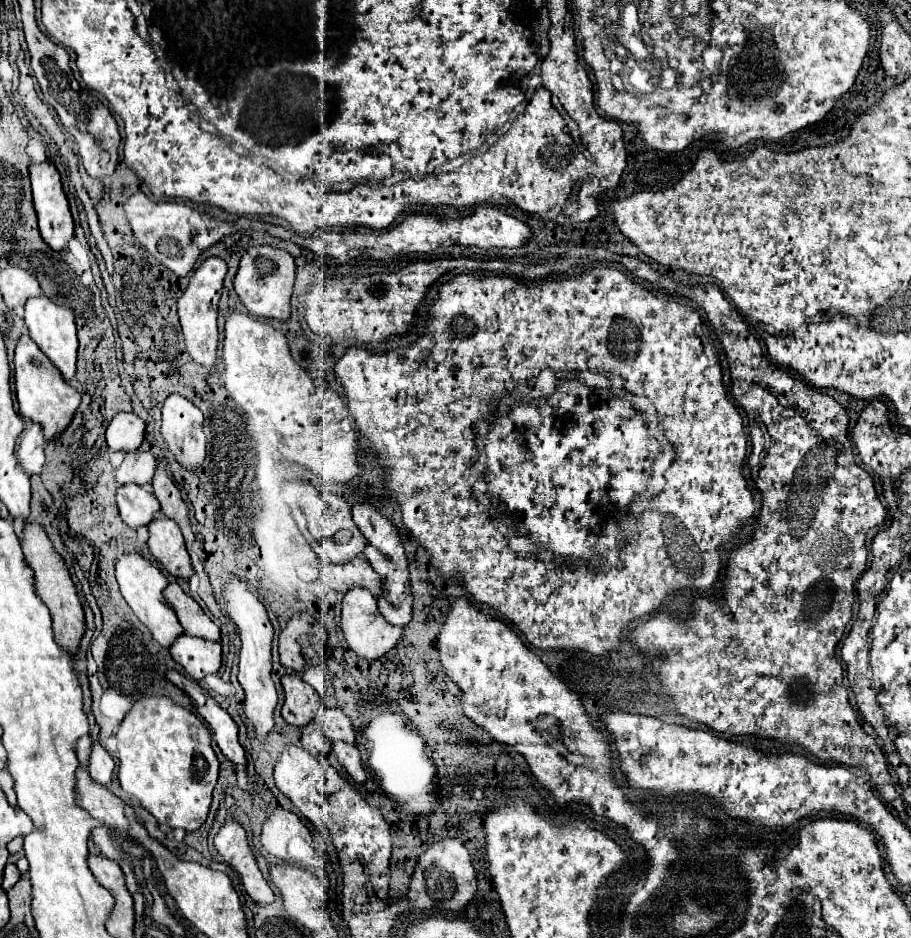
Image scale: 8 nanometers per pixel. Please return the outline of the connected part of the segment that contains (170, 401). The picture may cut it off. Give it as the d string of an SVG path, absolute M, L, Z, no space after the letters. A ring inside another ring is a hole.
M170 395L162 407L160 433L176 461L190 473L198 471L206 455L202 421L202 411L180 395Z

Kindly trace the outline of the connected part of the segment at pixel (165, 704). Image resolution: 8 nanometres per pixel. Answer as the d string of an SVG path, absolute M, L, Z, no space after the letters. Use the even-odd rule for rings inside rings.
M144 697L124 717L118 739L118 779L160 825L196 831L204 825L212 789L218 781L218 759L210 745L210 731L202 721L176 705L170 697Z

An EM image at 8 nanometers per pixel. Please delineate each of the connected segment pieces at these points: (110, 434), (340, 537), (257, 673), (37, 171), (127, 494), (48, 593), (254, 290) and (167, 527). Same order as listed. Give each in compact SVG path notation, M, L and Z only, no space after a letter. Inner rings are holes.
M118 413L108 429L106 429L106 443L112 451L136 451L144 441L146 423L136 413Z
M304 481L286 483L284 499L292 507L292 515L294 515L298 529L302 531L302 535L306 537L306 541L312 545L312 549L316 551L316 555L320 559L326 559L330 563L344 563L344 561L362 557L366 539L360 533L360 529L356 527L356 523L352 521L350 507L344 499L340 499L338 495L332 495L332 493L322 493Z
M230 577L226 581L224 589L224 599L228 603L228 615L230 619L238 625L240 629L240 639L242 639L242 651L240 651L240 673L238 681L244 687L244 713L250 719L250 723L256 729L256 737L260 741L266 741L270 731L274 729L274 707L278 703L278 693L276 685L272 681L272 623L268 619L266 607L258 601L254 593L250 593L244 585L244 581Z
M46 159L42 163L30 163L30 179L40 233L52 249L62 251L74 235L74 221L60 175L54 163Z
M140 485L120 487L118 495L116 495L116 503L120 509L122 521L130 529L148 525L154 519L154 515L160 511L160 503L156 501L156 497Z
M34 525L34 529L30 527L30 531L26 529L26 537L20 539L20 545L22 545L26 565L34 571L36 595L42 597L44 605L48 607L48 611L52 615L52 627L56 633L56 641L60 641L60 647L66 649L68 655L76 655L78 647L80 647L80 639L86 631L86 619L84 619L84 609L76 595L76 587L74 587L74 581L70 577L70 571L68 571L64 559L54 549L48 533L44 529L40 529L38 525Z
M260 245L260 247L250 247L242 255L238 273L234 277L234 291L240 297L240 301L244 303L244 307L248 309L250 315L262 317L262 319L286 321L290 317L290 297L292 297L292 291L294 291L294 279L296 279L296 265L294 265L292 255L288 251L274 249L270 245ZM258 259L274 261L276 263L276 271L260 275L258 273L258 265L256 265Z
M158 517L148 525L150 539L148 549L152 557L174 577L190 579L194 575L190 555L184 547L184 539L176 521L168 517Z

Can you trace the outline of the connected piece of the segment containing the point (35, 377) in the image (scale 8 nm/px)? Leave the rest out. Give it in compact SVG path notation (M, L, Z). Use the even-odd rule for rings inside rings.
M22 335L16 345L14 377L20 413L42 425L46 441L56 441L62 435L62 431L72 423L72 417L80 405L80 393L64 381L60 371L48 361L48 357L44 357L44 353L28 335Z

